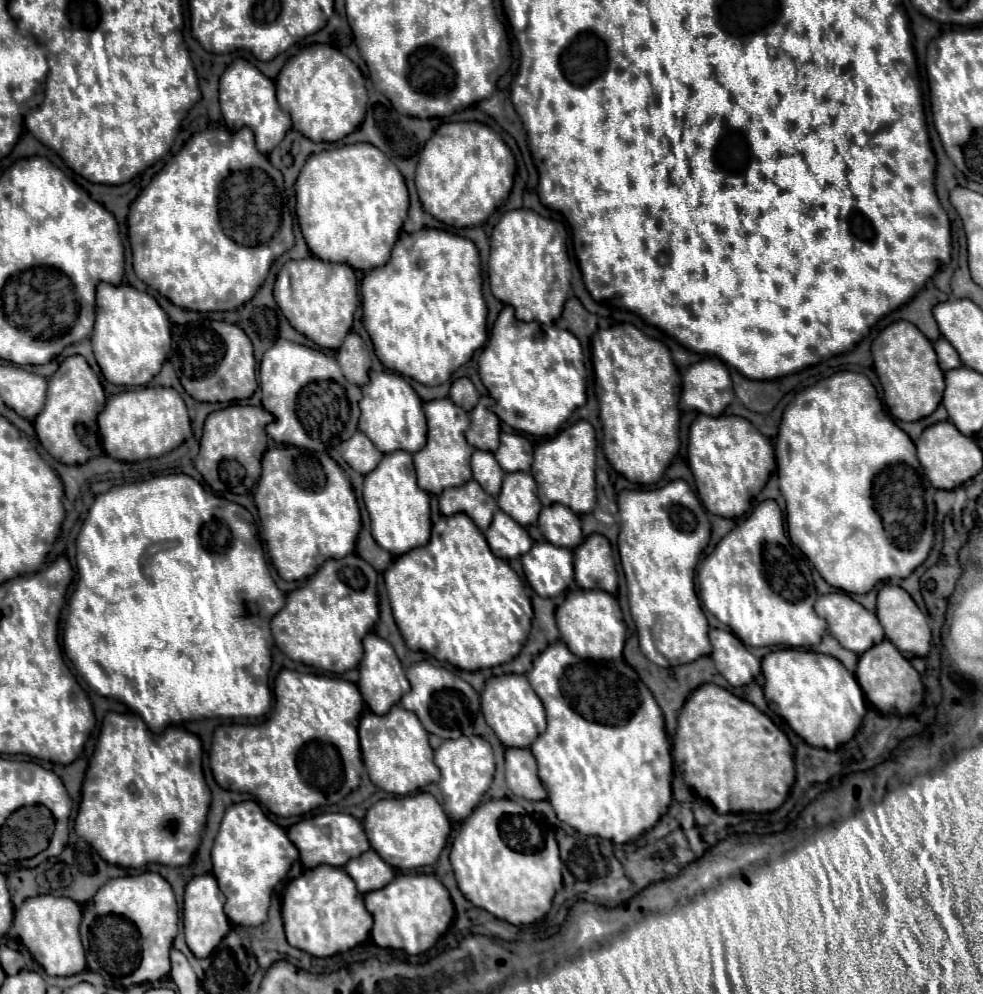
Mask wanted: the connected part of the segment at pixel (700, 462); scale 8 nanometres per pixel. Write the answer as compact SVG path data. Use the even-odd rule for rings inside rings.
M697 415L689 429L689 467L697 493L709 513L721 517L743 517L775 469L775 455L769 437L751 421L735 415Z

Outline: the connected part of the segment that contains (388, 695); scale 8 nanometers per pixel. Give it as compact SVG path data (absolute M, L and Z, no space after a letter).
M369 633L363 639L363 649L365 649L365 655L363 655L361 663L359 663L361 679L357 683L359 691L361 691L365 703L371 707L373 713L387 713L387 709L391 709L391 705L399 703L403 693L407 693L409 681L407 681L405 671L401 667L401 661L397 659L397 655L395 655L389 641L377 637L377 633Z

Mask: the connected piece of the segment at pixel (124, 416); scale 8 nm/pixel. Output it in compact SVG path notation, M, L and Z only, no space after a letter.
M137 387L113 395L99 413L97 423L105 453L119 461L161 457L179 447L191 435L187 407L173 387Z

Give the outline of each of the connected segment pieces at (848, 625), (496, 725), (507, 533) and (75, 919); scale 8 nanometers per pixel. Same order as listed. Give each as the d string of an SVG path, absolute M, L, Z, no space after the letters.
M827 593L827 595L819 595L815 601L815 611L819 613L819 617L823 617L829 625L829 633L849 651L861 655L863 651L867 651L871 645L877 645L879 641L883 641L883 627L879 625L879 619L875 617L873 611L865 609L861 603L857 603L855 599L851 599L847 593Z
M525 675L491 677L481 693L481 711L487 725L495 731L505 747L529 747L537 735L545 731L545 707L531 689Z
M503 511L495 513L493 523L485 531L485 537L491 551L501 559L517 559L533 545L533 539L529 537L527 529L507 517L507 513Z
M39 895L27 899L17 911L13 919L13 929L21 943L33 953L39 965L47 971L47 975L75 975L85 969L85 953L79 939L79 923L81 923L81 907L67 897Z

